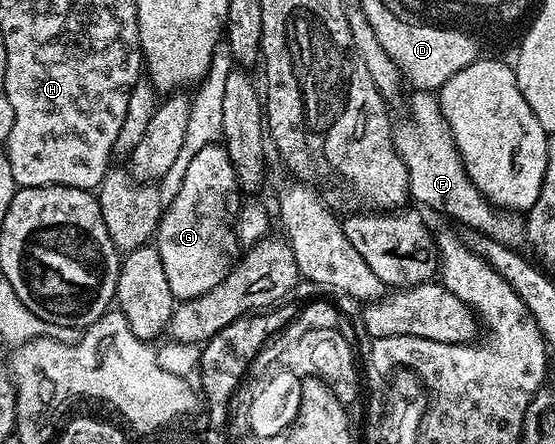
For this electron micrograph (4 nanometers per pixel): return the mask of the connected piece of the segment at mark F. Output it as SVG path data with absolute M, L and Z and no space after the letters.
M417 91L408 98L409 121L405 121L401 126L397 125L393 130L393 145L397 149L397 154L403 159L403 163L409 172L409 196L418 206L426 205L429 209L434 209L437 213L442 213L445 217L450 217L453 221L458 221L461 225L466 225L469 231L481 233L485 237L495 239L495 243L503 243L509 249L520 250L521 244L526 244L525 217L520 212L510 211L492 205L485 196L475 187L475 183L467 175L465 165L461 162L461 156L457 150L455 139L451 135L449 125L445 117L441 114L441 102L432 92Z

